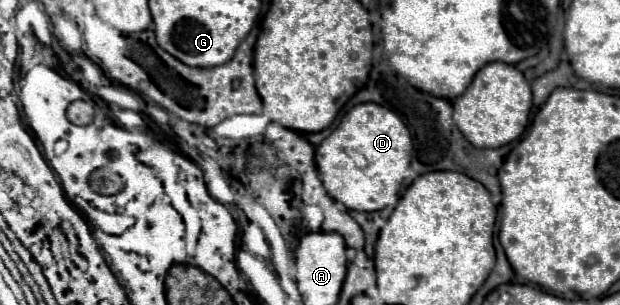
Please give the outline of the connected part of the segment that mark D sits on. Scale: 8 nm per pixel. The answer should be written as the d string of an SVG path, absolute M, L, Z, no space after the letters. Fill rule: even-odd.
M360 103L352 107L342 123L332 131L332 135L324 139L320 147L316 147L316 165L326 191L352 211L380 211L392 205L398 199L410 157L412 137L408 127L394 111L378 103ZM344 149L362 153L368 161L368 167L356 167L356 163L344 153Z

